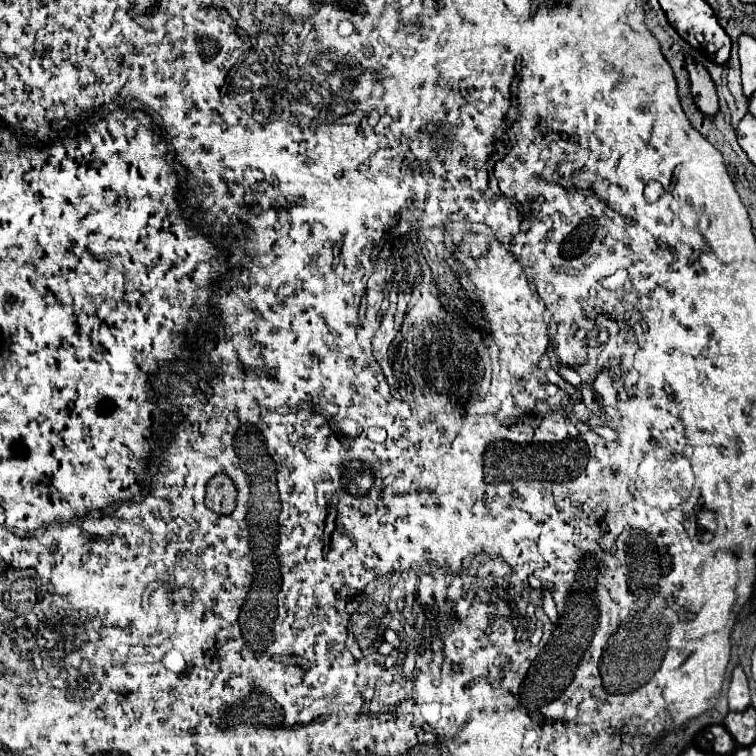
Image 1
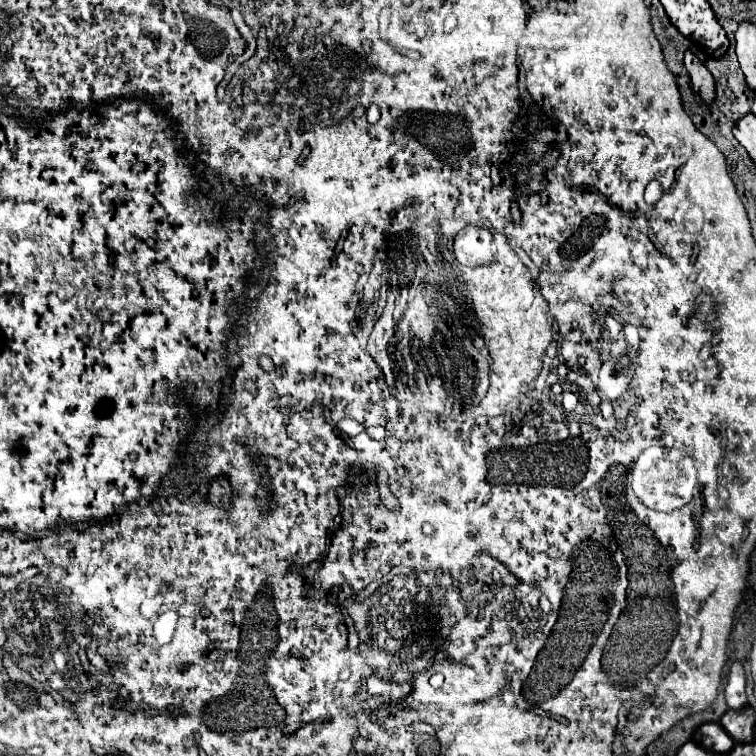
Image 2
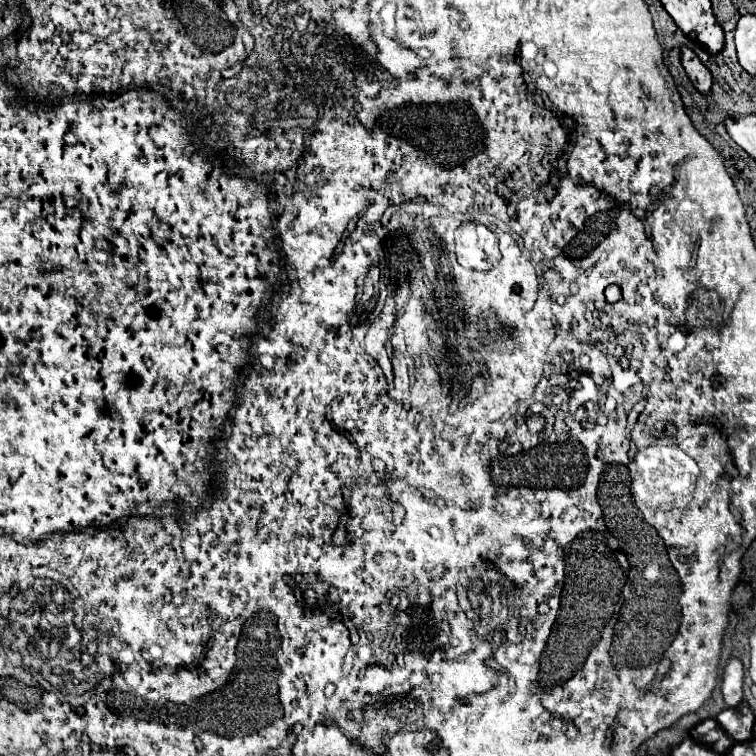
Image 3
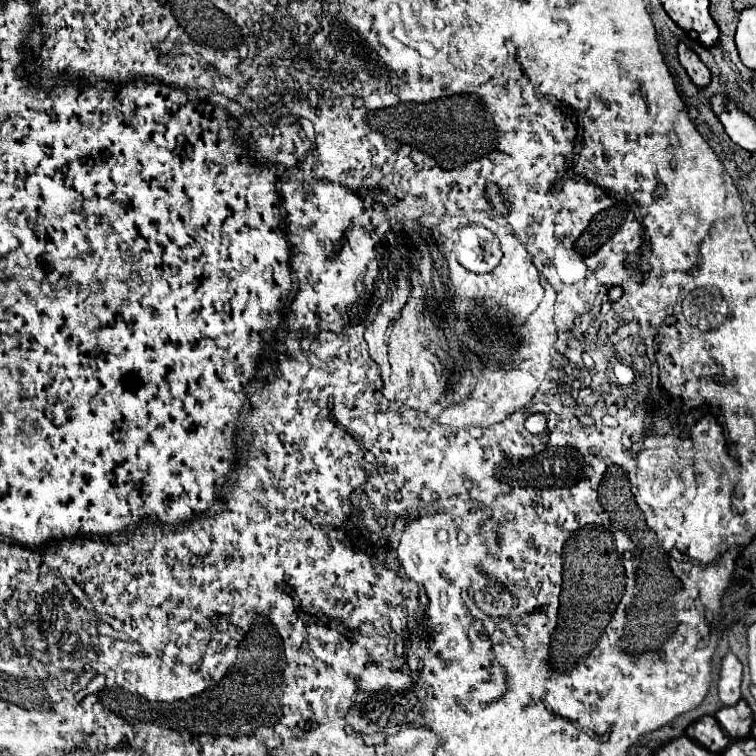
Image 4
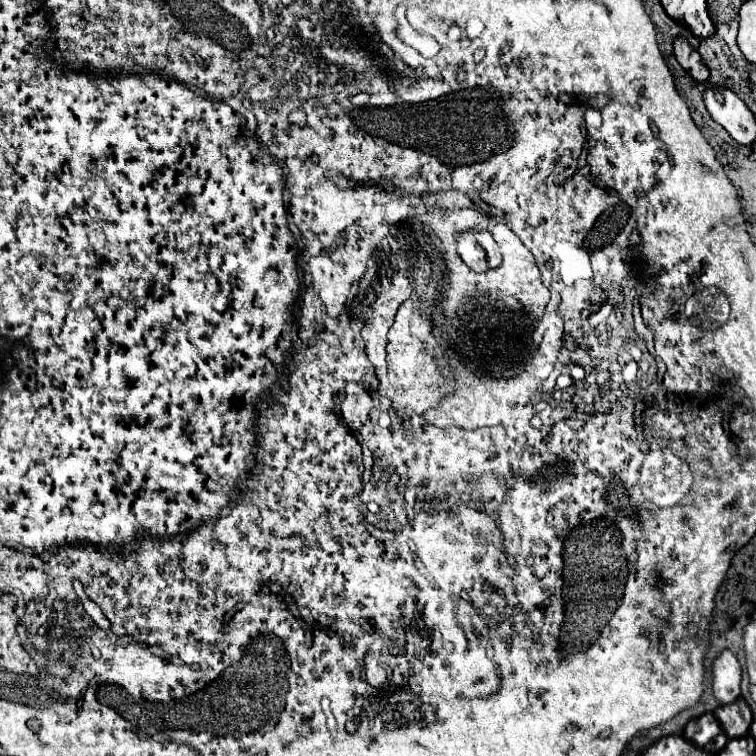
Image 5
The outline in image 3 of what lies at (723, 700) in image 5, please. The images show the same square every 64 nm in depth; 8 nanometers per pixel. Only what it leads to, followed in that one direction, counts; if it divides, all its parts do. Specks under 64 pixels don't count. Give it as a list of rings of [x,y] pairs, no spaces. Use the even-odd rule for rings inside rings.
[[[732,656],[724,668],[724,676],[722,676],[722,696],[724,696],[724,702],[726,706],[736,706],[744,700],[742,696],[742,676],[744,676],[744,670],[742,670],[742,662]]]

